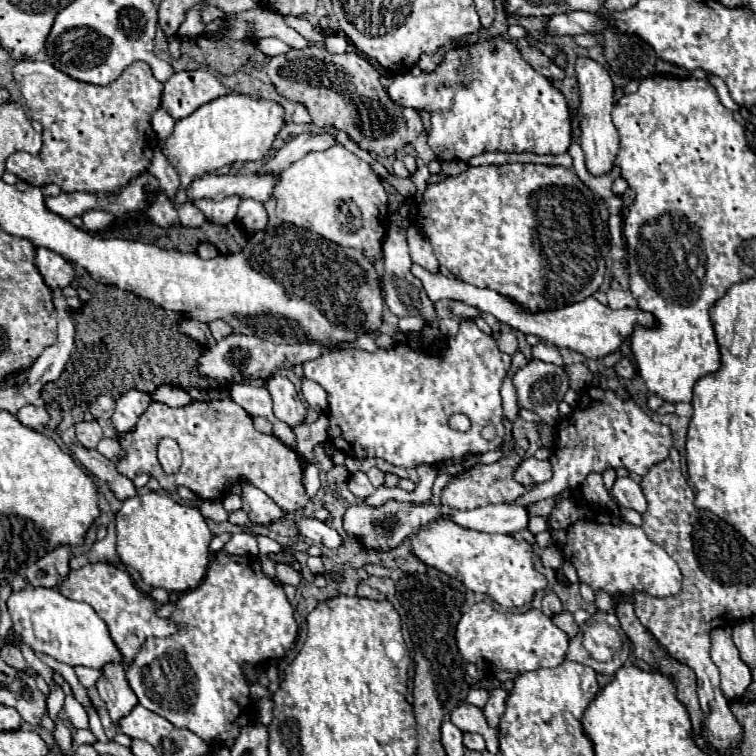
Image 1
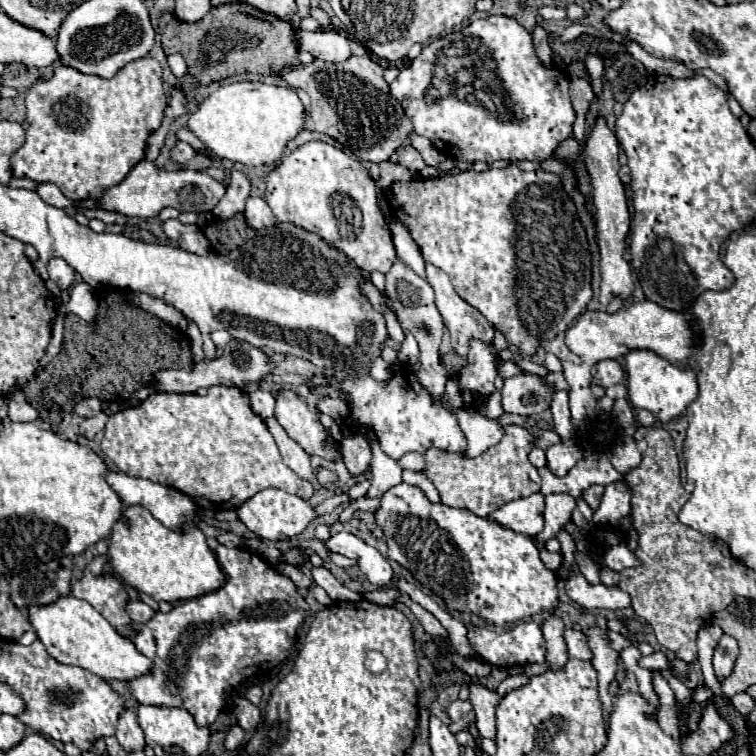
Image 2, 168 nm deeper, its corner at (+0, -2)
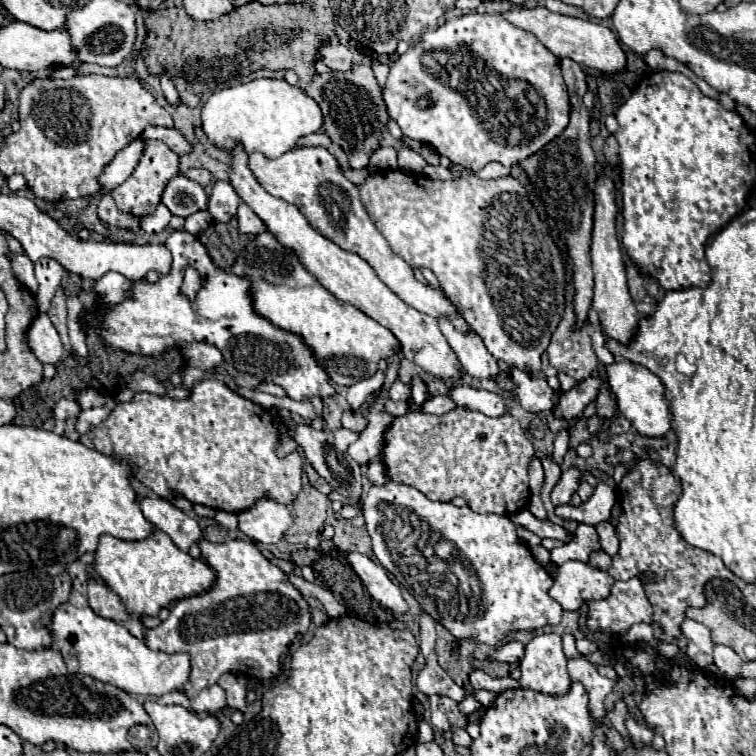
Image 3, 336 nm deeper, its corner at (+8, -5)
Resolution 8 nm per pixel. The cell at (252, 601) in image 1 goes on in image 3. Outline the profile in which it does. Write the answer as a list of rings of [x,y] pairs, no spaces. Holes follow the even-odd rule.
[[[202,540],[200,550],[204,560],[216,572],[214,586],[204,594],[178,600],[170,610],[168,620],[164,620],[156,628],[146,628],[142,636],[150,650],[166,654],[178,654],[178,652],[190,654],[190,678],[182,690],[188,698],[196,698],[200,690],[216,684],[218,678],[226,672],[252,675],[255,671],[255,675],[259,675],[257,668],[262,668],[262,680],[274,678],[280,673],[280,658],[288,650],[288,644],[294,640],[296,634],[306,632],[312,620],[310,608],[302,598],[302,594],[288,582],[288,576],[278,566],[270,564],[262,556],[262,552],[254,546],[254,542],[228,540],[224,544],[214,544]]]

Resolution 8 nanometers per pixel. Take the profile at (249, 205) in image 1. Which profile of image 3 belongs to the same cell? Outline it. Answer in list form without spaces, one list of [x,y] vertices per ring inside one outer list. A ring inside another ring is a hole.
[[[244,202],[238,206],[236,218],[238,218],[238,228],[240,228],[240,232],[244,232],[244,234],[260,234],[260,232],[266,230],[266,224],[264,224],[264,222],[250,210],[250,206],[244,204]]]

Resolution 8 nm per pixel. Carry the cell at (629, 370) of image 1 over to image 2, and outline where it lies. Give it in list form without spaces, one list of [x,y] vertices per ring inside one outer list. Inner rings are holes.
[[[604,359],[604,361],[598,361],[596,367],[594,367],[594,381],[596,381],[596,385],[608,389],[612,385],[624,383],[626,375],[624,375],[624,369],[618,361]]]

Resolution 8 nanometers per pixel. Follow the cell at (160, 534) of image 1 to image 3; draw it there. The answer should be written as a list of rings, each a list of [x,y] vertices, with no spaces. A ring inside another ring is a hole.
[[[154,528],[144,540],[126,542],[114,536],[102,536],[94,552],[94,570],[126,604],[130,614],[158,616],[160,608],[186,596],[198,596],[214,586],[214,570],[202,560],[180,550],[166,532]]]

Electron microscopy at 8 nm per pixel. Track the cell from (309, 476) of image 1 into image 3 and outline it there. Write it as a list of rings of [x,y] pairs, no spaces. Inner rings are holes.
[[[262,496],[252,508],[238,514],[240,530],[254,542],[278,544],[286,530],[292,526],[292,512],[288,506],[270,496]]]

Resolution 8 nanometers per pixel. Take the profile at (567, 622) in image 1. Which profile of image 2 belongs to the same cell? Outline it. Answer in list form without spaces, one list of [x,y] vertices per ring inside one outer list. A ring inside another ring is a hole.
[[[566,629],[564,633],[566,645],[568,645],[568,653],[572,659],[582,659],[582,661],[590,661],[592,659],[592,651],[588,647],[588,639],[582,631],[574,631],[574,629]]]

